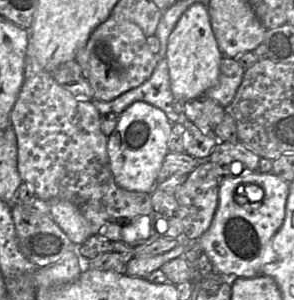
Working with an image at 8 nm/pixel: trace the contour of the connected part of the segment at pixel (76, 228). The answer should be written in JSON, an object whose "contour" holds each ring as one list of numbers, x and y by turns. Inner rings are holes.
{"contour":[[68,201,48,202,50,217,75,245,81,245,92,233,89,221,80,210]]}

